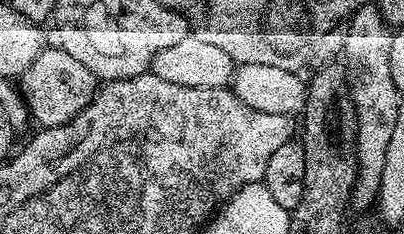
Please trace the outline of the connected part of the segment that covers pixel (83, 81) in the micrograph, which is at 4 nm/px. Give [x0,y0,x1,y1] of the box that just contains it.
[20,46,100,129]

